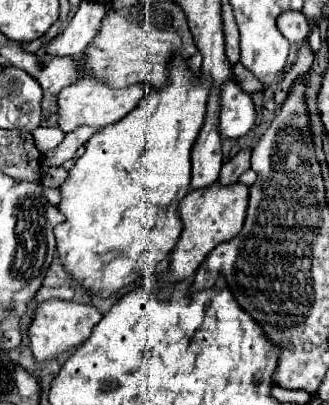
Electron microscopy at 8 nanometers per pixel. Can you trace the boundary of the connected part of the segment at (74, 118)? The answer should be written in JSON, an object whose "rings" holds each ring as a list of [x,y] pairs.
{"rings":[[[91,78],[77,80],[69,88],[63,88],[63,92],[59,92],[59,96],[57,96],[59,128],[67,134],[67,132],[73,132],[79,126],[91,126],[91,128],[99,130],[99,128],[105,128],[109,124],[115,124],[139,104],[145,90],[147,90],[145,84],[133,84],[133,86],[115,90],[115,88],[105,86],[99,80],[91,80]]]}

